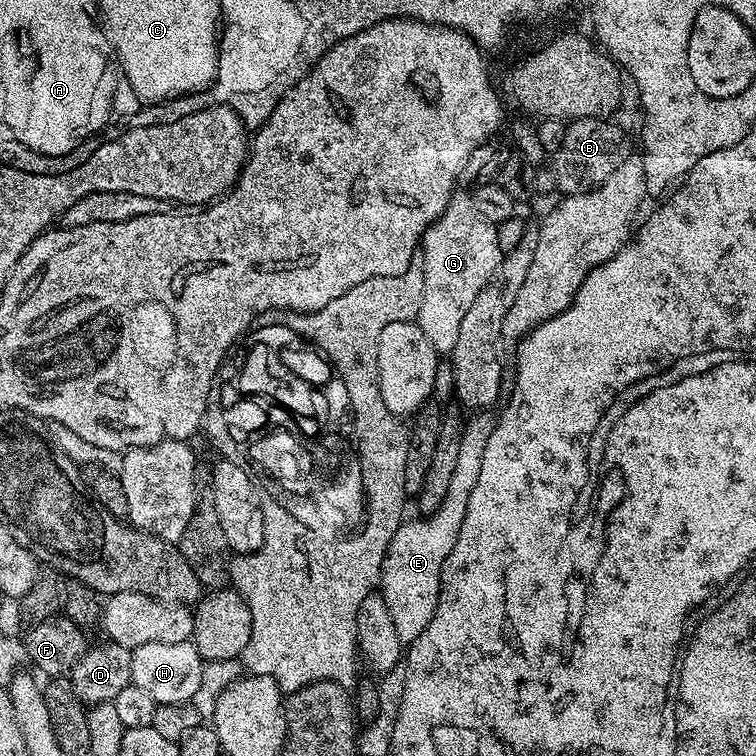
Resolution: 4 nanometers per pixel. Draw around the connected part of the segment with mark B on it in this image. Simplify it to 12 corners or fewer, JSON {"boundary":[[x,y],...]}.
{"boundary":[[604,118],[573,120],[560,148],[560,194],[594,190],[633,141]]}

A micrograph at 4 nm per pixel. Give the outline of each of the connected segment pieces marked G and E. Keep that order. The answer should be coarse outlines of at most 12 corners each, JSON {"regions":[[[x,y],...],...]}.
{"regions":[[[471,191],[425,230],[415,322],[450,354],[500,265],[496,224]],[[493,417],[460,434],[450,491],[405,519],[378,594],[401,645],[430,626],[442,566],[458,542]]]}

